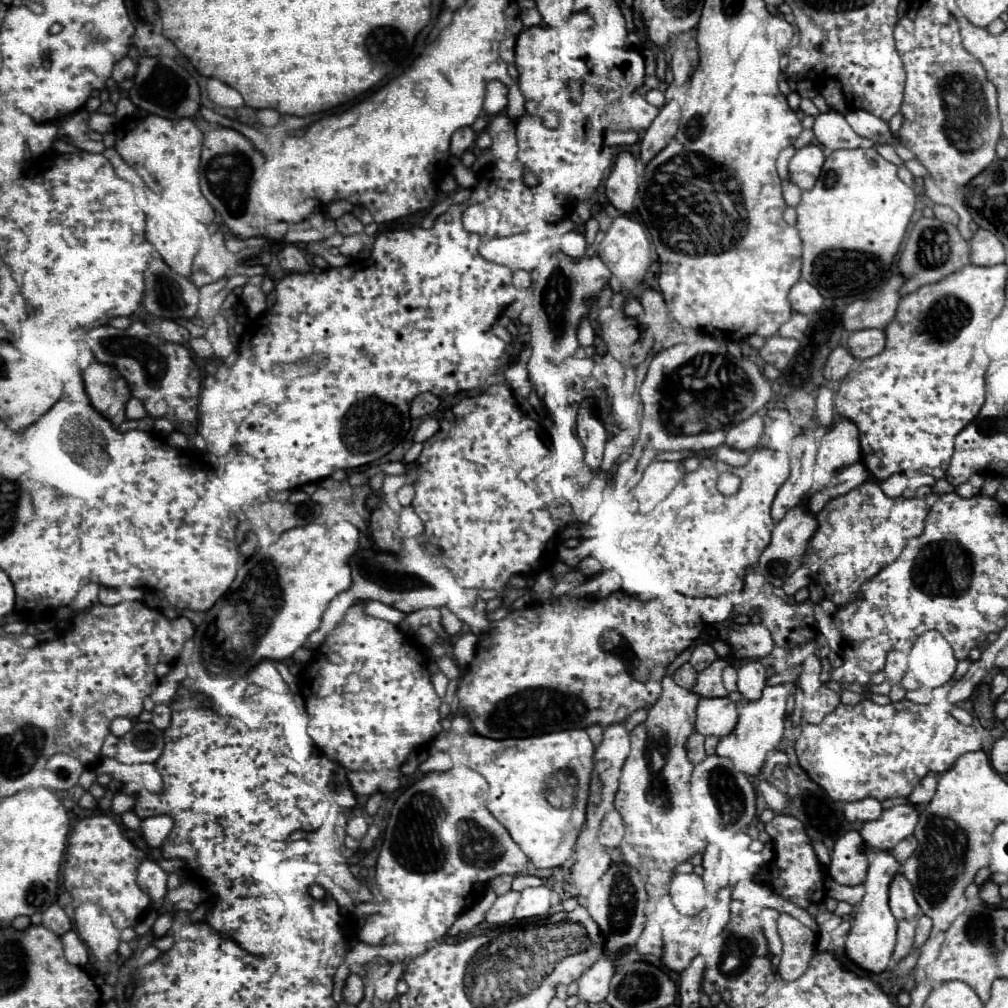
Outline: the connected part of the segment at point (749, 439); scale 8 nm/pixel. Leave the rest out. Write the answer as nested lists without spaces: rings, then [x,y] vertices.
[[[754,414],[752,418],[740,422],[738,426],[734,426],[728,436],[726,436],[726,446],[736,448],[736,450],[752,450],[758,442],[760,436],[764,434],[764,424],[762,418],[758,414]]]

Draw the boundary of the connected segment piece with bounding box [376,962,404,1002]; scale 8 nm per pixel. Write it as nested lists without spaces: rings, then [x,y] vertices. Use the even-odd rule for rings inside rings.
[[[396,962],[392,966],[392,970],[384,978],[378,978],[376,980],[376,998],[378,1000],[390,1002],[390,1000],[394,1000],[398,996],[396,994],[396,982],[402,976],[402,970],[404,970],[404,964],[402,962]]]

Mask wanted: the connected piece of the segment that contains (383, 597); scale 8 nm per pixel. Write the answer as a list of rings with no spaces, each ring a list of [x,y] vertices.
[[[372,546],[360,548],[360,550],[356,550],[356,554],[352,556],[352,562],[348,562],[348,564],[352,566],[352,586],[348,590],[344,590],[344,594],[338,594],[328,604],[328,610],[324,610],[320,628],[316,632],[312,632],[312,636],[308,638],[308,648],[312,648],[312,650],[322,646],[322,642],[328,638],[328,634],[344,620],[348,608],[352,608],[354,604],[382,602],[402,614],[412,614],[412,612],[418,612],[424,608],[442,608],[442,602],[438,600],[438,590],[434,590],[430,584],[426,584],[424,580],[418,580],[414,574],[410,574],[406,570],[406,564],[396,554],[382,552]]]

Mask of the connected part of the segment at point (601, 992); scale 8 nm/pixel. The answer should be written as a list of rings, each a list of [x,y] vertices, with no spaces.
[[[604,956],[596,960],[578,980],[578,998],[584,1002],[602,1002],[608,996],[610,980],[614,976],[614,966],[616,958],[614,956]]]

